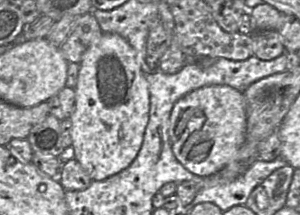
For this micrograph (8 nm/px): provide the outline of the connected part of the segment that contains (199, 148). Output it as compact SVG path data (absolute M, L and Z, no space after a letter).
M227 85L196 89L173 106L169 122L169 140L177 161L199 177L211 176L223 169L245 140L246 109L244 94Z

